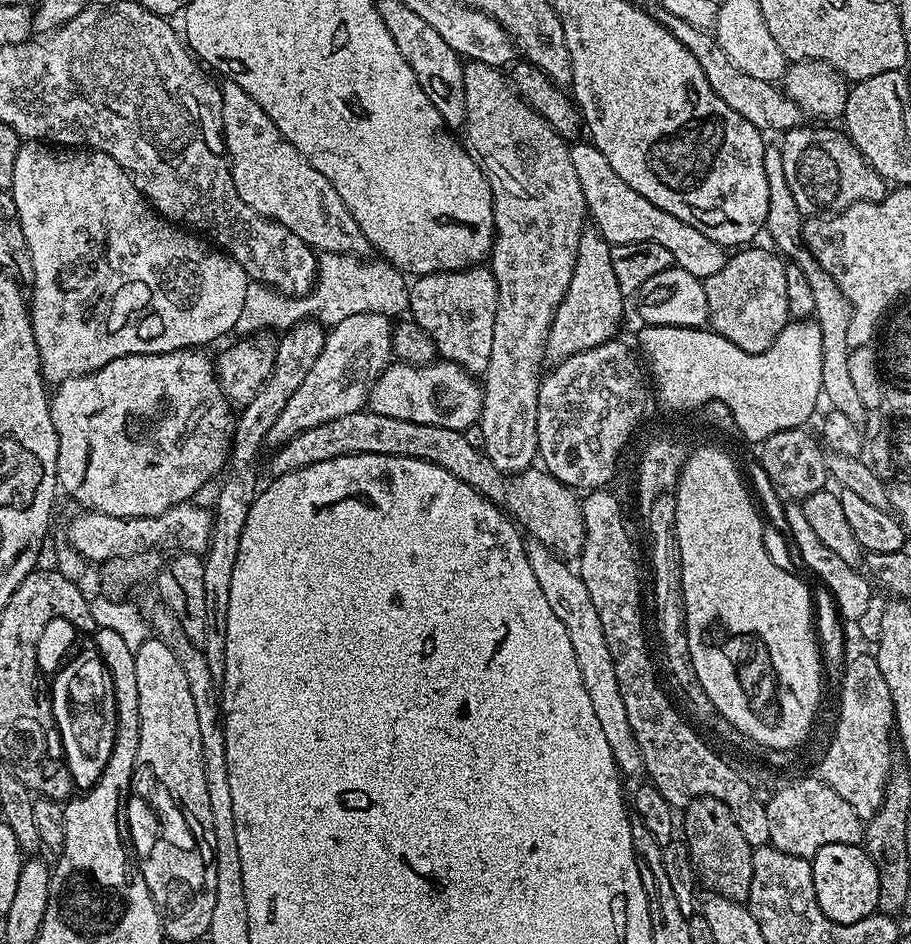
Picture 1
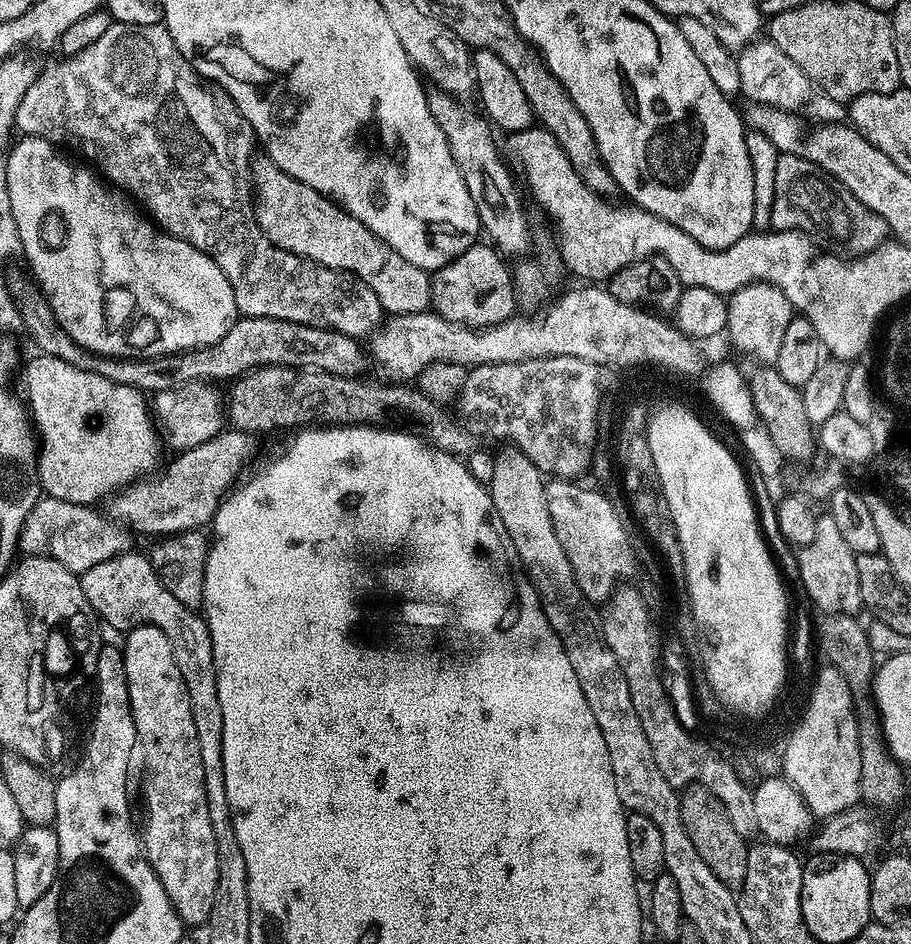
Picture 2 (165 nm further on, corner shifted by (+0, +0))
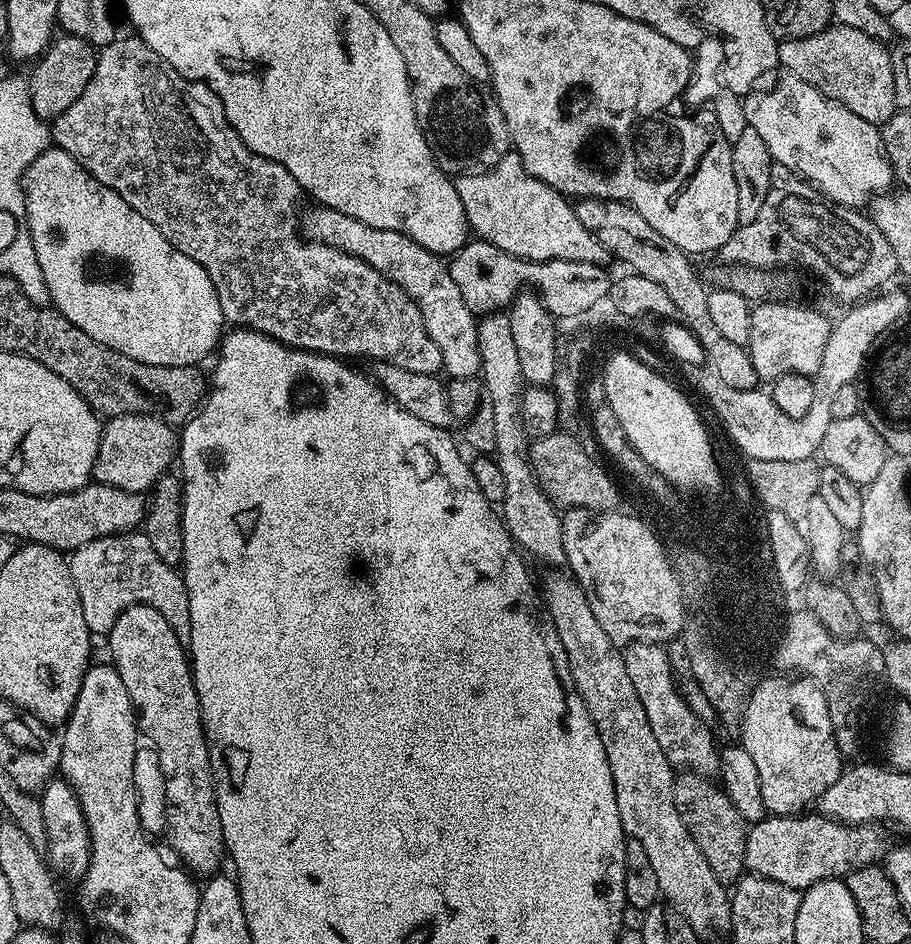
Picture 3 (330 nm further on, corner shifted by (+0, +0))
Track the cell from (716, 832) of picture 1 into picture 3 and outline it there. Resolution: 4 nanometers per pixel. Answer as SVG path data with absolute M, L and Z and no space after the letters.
M681 771L673 779L672 789L678 814L686 830L690 830L690 838L694 838L694 846L698 846L702 858L706 858L706 866L714 870L714 878L718 878L720 884L735 885L746 872L744 859L749 825L742 818L742 814L734 810L734 802L730 802L723 787L715 779L697 772Z

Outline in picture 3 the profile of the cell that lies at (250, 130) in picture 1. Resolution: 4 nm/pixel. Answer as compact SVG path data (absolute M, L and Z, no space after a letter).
M316 206L313 209L313 212L305 211L299 217L303 239L334 246L334 250L356 256L374 266L378 274L390 278L390 282L399 286L418 306L426 334L430 334L430 338L434 338L434 346L442 350L443 371L449 372L447 375L455 380L475 377L480 372L480 347L476 333L478 320L466 306L454 278L450 278L448 264L440 261L443 259L437 253L418 246L418 242L402 231L378 230L333 208Z

